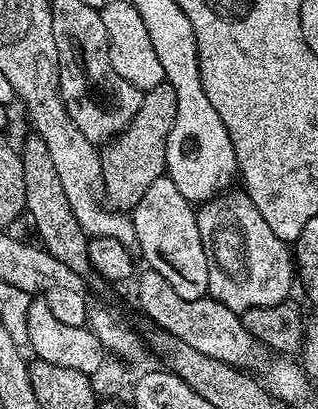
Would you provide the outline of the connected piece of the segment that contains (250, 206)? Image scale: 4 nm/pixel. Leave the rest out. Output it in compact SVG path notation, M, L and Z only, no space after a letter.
M233 188L217 195L210 202L200 203L197 210L197 223L199 236L203 240L203 252L207 252L209 265L208 297L238 312L279 304L290 297L289 289L295 286L295 258L291 253L290 243L279 240L279 236L271 232L267 220L259 216L259 208L255 208L255 204L244 189Z

